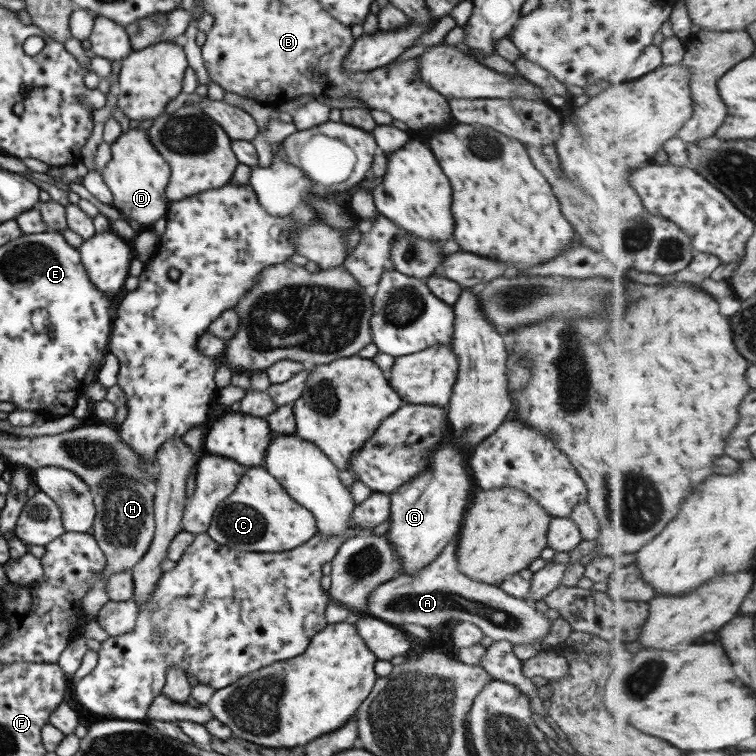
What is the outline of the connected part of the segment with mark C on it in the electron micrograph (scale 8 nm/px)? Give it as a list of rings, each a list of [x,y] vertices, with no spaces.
[[[265,468],[246,469],[237,488],[216,509],[207,530],[216,542],[239,551],[279,553],[292,550],[316,535],[316,518],[295,502]]]

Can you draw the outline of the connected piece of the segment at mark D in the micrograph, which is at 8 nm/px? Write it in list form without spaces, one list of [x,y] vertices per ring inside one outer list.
[[[137,128],[122,133],[118,140],[111,144],[111,159],[104,166],[101,178],[112,192],[111,206],[116,208],[122,217],[130,222],[135,220],[145,228],[149,228],[158,218],[166,216],[169,201],[166,198],[166,187],[171,175],[169,164],[158,154],[148,138],[148,130]]]

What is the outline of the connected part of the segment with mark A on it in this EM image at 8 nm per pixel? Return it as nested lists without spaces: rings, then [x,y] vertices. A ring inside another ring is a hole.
[[[456,533],[437,558],[413,577],[398,575],[381,584],[366,598],[366,615],[391,625],[412,623],[427,628],[446,624],[450,620],[470,621],[494,641],[508,640],[514,645],[526,646],[536,644],[538,653],[549,650],[549,647],[542,647],[542,640],[550,634],[552,621],[530,602],[506,594],[500,586],[478,582],[462,574],[456,559],[458,539],[459,533]]]

